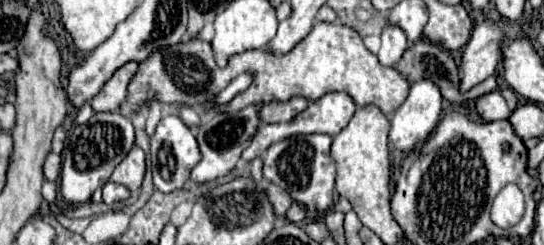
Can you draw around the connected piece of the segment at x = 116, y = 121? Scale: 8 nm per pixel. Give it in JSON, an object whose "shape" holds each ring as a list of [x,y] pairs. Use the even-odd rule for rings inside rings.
{"shape":[[[95,112],[87,124],[75,126],[75,130],[69,136],[69,144],[63,152],[61,196],[73,204],[89,202],[91,194],[109,180],[113,166],[119,164],[129,154],[133,144],[135,144],[133,124],[121,112]]]}

